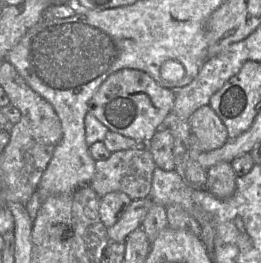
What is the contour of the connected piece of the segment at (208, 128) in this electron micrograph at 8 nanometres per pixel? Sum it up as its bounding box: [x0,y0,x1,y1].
[189,104,229,152]

